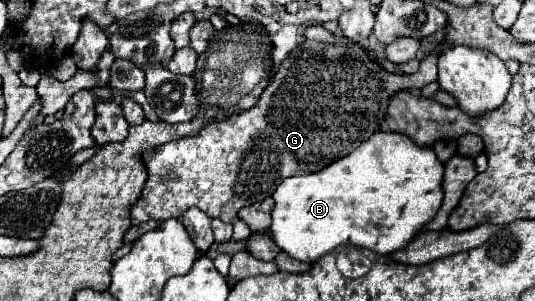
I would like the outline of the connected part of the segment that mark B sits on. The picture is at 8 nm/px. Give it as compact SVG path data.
M376 131L360 149L354 149L348 157L334 161L322 171L284 179L272 195L276 205L268 231L282 251L306 263L314 263L340 245L356 245L378 255L388 255L396 249L404 249L404 245L436 217L436 209L440 209L440 177L444 177L444 165L432 147L420 147L402 133Z

